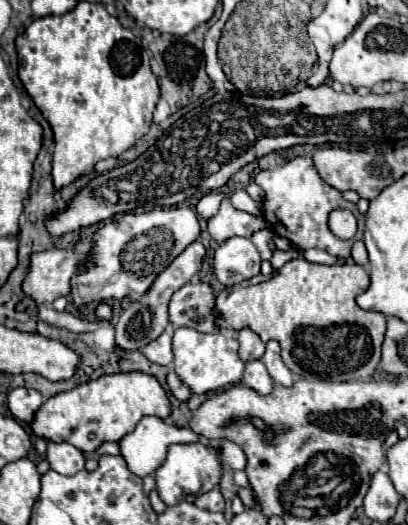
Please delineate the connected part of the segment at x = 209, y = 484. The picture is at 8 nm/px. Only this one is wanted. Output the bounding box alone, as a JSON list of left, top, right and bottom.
[155,442,221,504]

